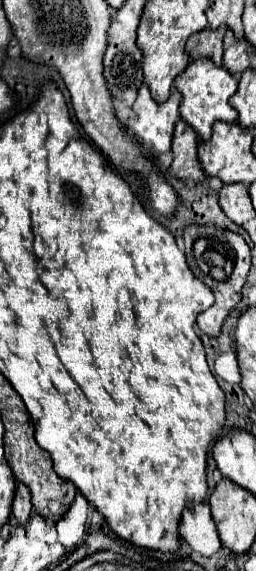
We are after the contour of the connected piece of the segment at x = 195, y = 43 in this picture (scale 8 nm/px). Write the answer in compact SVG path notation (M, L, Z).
M218 27L218 29L202 29L194 35L190 35L190 39L186 41L186 51L190 55L190 59L200 59L200 57L208 57L212 59L216 65L222 65L222 37L226 33L226 27Z

